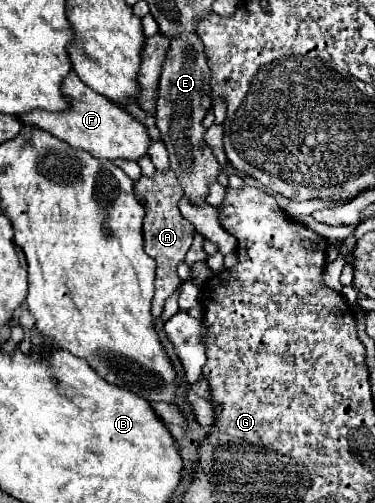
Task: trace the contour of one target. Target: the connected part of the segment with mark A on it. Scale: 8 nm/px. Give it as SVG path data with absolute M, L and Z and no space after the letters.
M155 171L153 177L141 175L141 179L135 183L135 195L145 199L145 219L143 219L143 237L145 237L145 253L155 259L157 263L157 277L155 277L155 297L151 303L151 315L159 317L163 311L165 301L175 293L175 289L181 285L181 279L177 275L177 265L185 259L185 253L189 251L193 243L193 225L181 217L177 203L183 197L183 189L179 187L179 181L175 179L175 173L169 171Z

